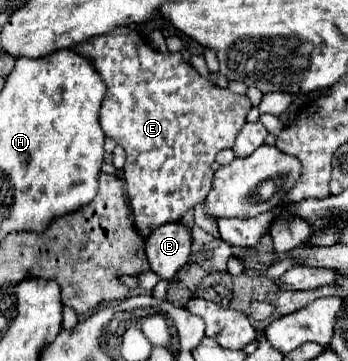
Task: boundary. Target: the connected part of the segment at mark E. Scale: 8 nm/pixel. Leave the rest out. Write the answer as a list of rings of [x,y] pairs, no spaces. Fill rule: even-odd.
[[[116,28],[108,34],[92,36],[74,50],[94,62],[108,86],[100,108],[100,126],[106,136],[114,138],[116,144],[126,150],[122,174],[138,232],[148,236],[154,228],[158,228],[158,224],[180,220],[188,208],[208,196],[214,178],[214,158],[220,150],[234,146],[234,138],[252,108],[250,100],[212,84],[208,78],[202,78],[194,66],[180,58],[180,54],[154,50],[144,38],[128,28]]]

